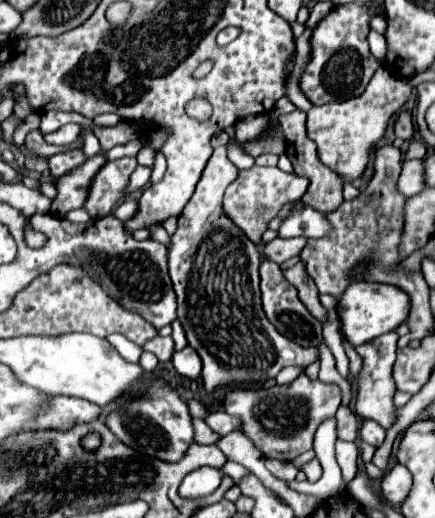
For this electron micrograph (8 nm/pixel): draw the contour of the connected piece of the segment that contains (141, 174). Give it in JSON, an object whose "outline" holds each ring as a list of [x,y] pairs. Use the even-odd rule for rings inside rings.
{"outline":[[[138,166],[138,168],[132,172],[132,176],[130,176],[130,184],[126,186],[126,192],[124,192],[124,196],[132,194],[132,192],[136,192],[136,190],[142,190],[142,188],[148,184],[148,180],[150,180],[150,174],[152,174],[152,170],[150,170],[150,168]]]}

